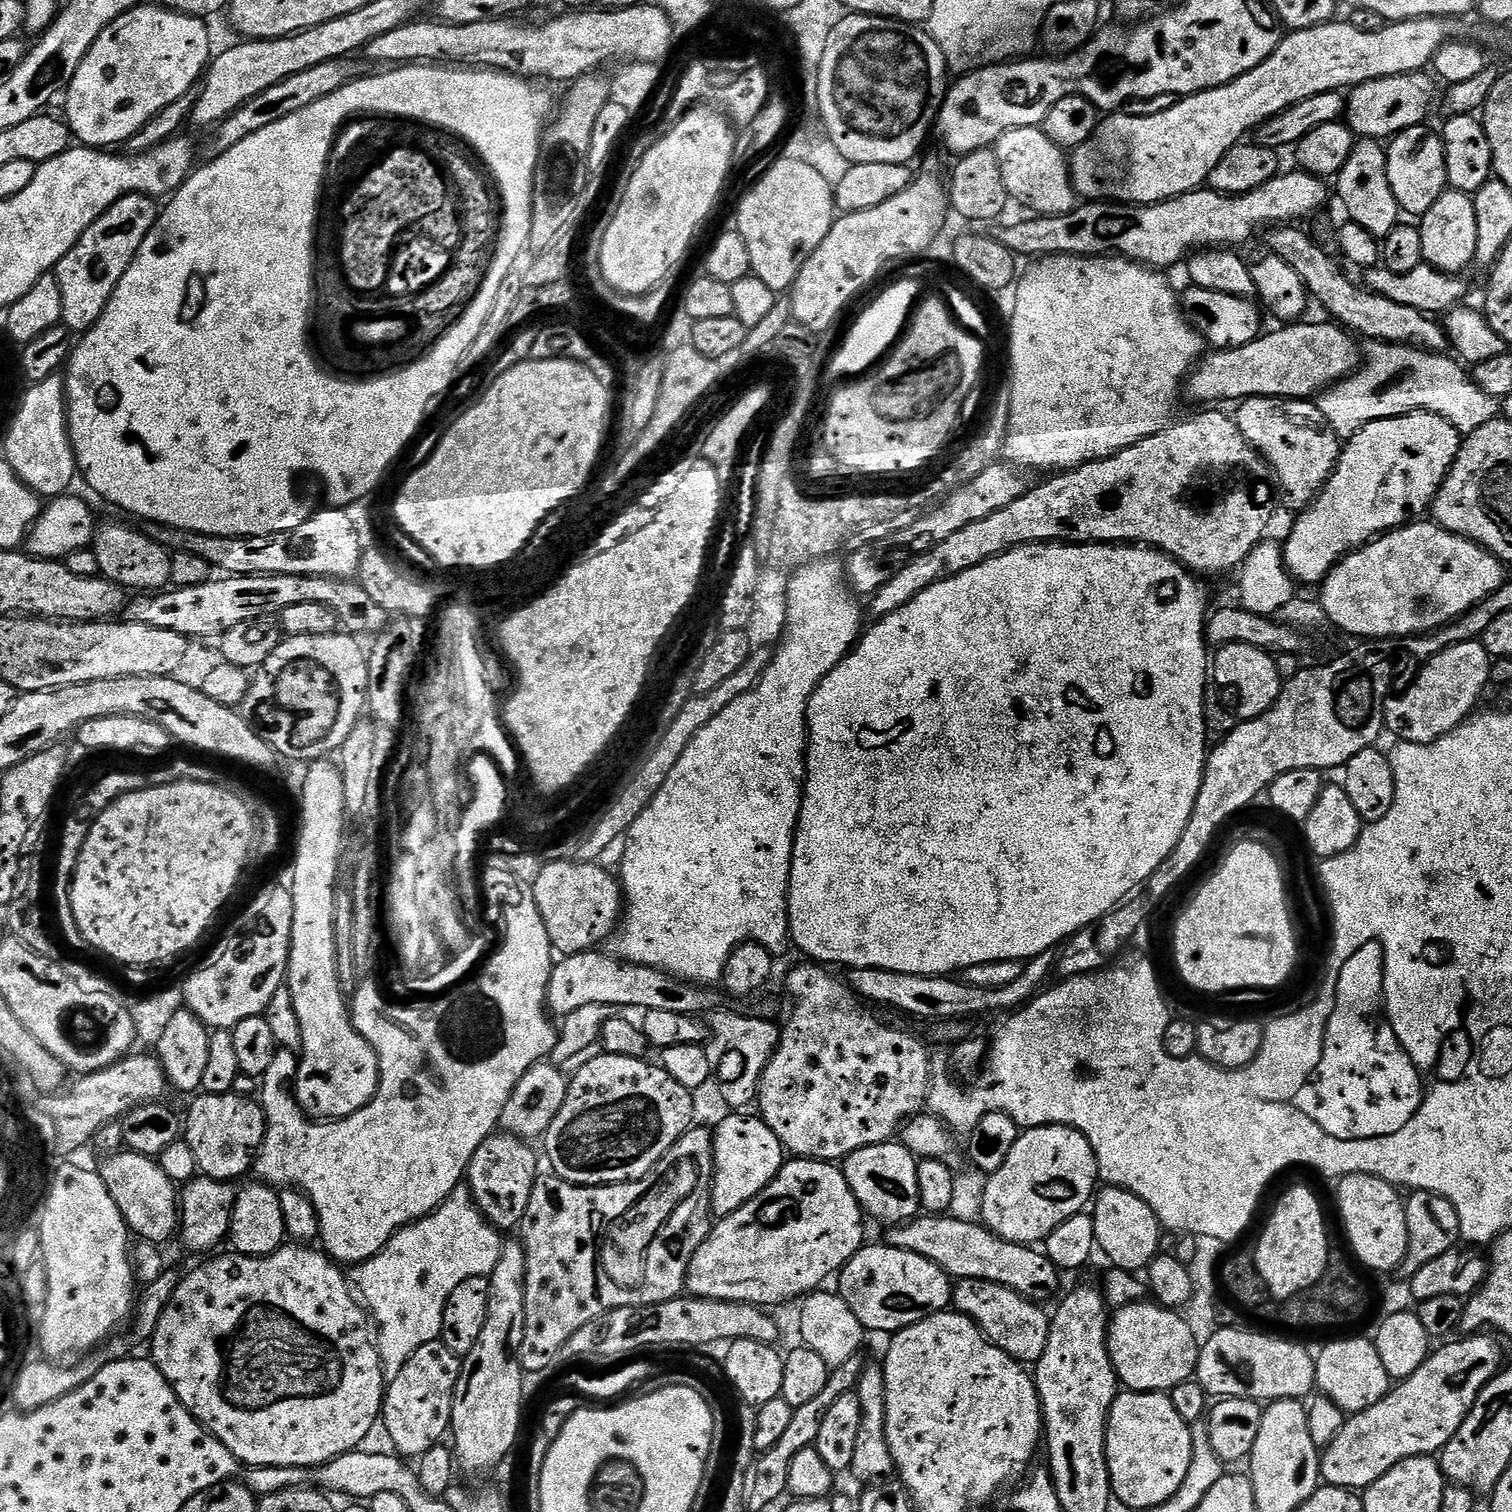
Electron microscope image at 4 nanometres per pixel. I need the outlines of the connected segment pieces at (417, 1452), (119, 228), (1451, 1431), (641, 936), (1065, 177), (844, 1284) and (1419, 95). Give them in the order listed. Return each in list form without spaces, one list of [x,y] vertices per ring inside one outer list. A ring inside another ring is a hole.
[[[438,1339],[426,1342],[426,1346],[418,1346],[418,1350],[414,1350],[414,1358],[410,1358],[410,1362],[406,1362],[402,1370],[398,1370],[393,1380],[387,1381],[382,1409],[382,1428],[384,1424],[389,1442],[397,1448],[393,1449],[401,1457],[419,1458],[449,1435],[452,1426],[452,1399],[456,1393],[461,1363],[461,1357],[455,1356],[450,1346],[446,1346],[443,1340]]]
[[[132,192],[123,196],[114,206],[110,206],[94,223],[78,238],[76,245],[69,250],[56,264],[54,275],[58,282],[58,290],[62,290],[62,318],[64,325],[72,334],[89,332],[102,318],[102,310],[106,310],[106,302],[114,294],[118,282],[122,282],[122,274],[134,262],[146,234],[156,224],[158,215],[157,201],[151,196],[142,196]]]
[[[1468,1334],[1460,1339],[1464,1340],[1453,1339],[1437,1347],[1440,1349],[1435,1349],[1414,1374],[1399,1381],[1374,1406],[1345,1419],[1342,1430],[1320,1458],[1320,1479],[1325,1485],[1349,1490],[1369,1488],[1406,1458],[1436,1456],[1458,1434],[1478,1394],[1505,1363],[1505,1345],[1495,1335]]]
[[[839,559],[815,560],[795,569],[786,584],[787,593],[787,624],[784,627],[782,639],[775,649],[768,669],[760,675],[759,682],[746,694],[738,698],[738,702],[730,702],[718,718],[706,722],[698,734],[694,734],[694,742],[686,746],[686,754],[678,758],[678,766],[670,770],[670,778],[662,785],[662,790],[638,814],[638,822],[630,826],[626,839],[623,841],[624,857],[620,860],[618,879],[624,893],[622,919],[611,937],[611,955],[618,960],[625,960],[627,964],[646,966],[654,970],[662,970],[668,976],[676,976],[679,980],[686,980],[697,986],[716,986],[724,979],[726,962],[730,954],[743,944],[760,944],[767,952],[779,954],[784,947],[789,947],[790,933],[788,930],[788,879],[792,869],[792,847],[796,841],[796,823],[800,817],[800,799],[804,797],[804,778],[806,775],[806,749],[808,747],[808,703],[814,690],[830,674],[830,670],[837,668],[845,656],[852,651],[854,645],[862,635],[860,628],[860,604],[857,597],[850,591],[846,572],[840,569]]]
[[[1043,127],[1015,128],[1004,132],[1002,138],[998,138],[994,145],[994,151],[998,158],[998,166],[1002,169],[1002,182],[1006,182],[1006,190],[1013,201],[1016,200],[1024,208],[1029,208],[1029,213],[1038,216],[1057,216],[1073,212],[1078,207],[1078,197],[1072,186],[1072,174],[1070,160],[1065,149],[1059,148],[1052,139],[1044,133]]]
[[[883,1242],[865,1243],[840,1269],[839,1280],[841,1298],[850,1310],[854,1310],[858,1322],[862,1322],[869,1333],[895,1334],[935,1312],[945,1311],[951,1305],[954,1287],[953,1277],[930,1262],[930,1258],[922,1258],[922,1254],[910,1250],[892,1248]]]
[[[1421,70],[1398,74],[1397,76],[1387,76],[1386,78],[1374,78],[1370,82],[1359,84],[1357,88],[1351,89],[1346,100],[1346,123],[1348,127],[1352,129],[1353,133],[1363,134],[1369,140],[1384,142],[1410,126],[1425,123],[1429,119],[1427,116],[1431,114],[1432,107],[1438,104],[1442,96],[1442,88],[1437,77],[1432,74],[1427,76],[1428,74],[1427,71]]]

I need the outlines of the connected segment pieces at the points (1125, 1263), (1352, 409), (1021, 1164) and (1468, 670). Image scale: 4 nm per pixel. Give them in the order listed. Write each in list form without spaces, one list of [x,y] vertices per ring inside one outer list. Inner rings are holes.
[[[1104,1186],[1099,1189],[1094,1200],[1094,1207],[1090,1212],[1094,1222],[1094,1234],[1096,1235],[1096,1247],[1109,1261],[1111,1267],[1121,1268],[1133,1274],[1140,1274],[1152,1263],[1152,1259],[1161,1251],[1160,1232],[1162,1225],[1160,1220],[1134,1194],[1130,1194],[1121,1188]]]
[[[1385,340],[1365,343],[1362,348],[1360,367],[1351,376],[1339,380],[1331,388],[1326,388],[1319,393],[1318,403],[1322,414],[1328,425],[1334,430],[1334,434],[1344,442],[1351,440],[1354,434],[1358,434],[1358,430],[1362,430],[1362,426],[1366,426],[1370,422],[1378,422],[1411,412],[1438,414],[1442,418],[1446,418],[1446,422],[1450,422],[1462,434],[1478,430],[1478,426],[1486,426],[1486,422],[1497,419],[1501,415],[1501,401],[1491,392],[1477,386],[1466,371],[1465,365],[1457,362],[1451,355],[1449,356],[1429,352],[1422,348],[1414,348],[1410,344],[1388,344]]]
[[[1066,1124],[1030,1128],[1021,1131],[1006,1162],[987,1177],[979,1219],[1004,1240],[1036,1246],[1066,1218],[1085,1211],[1097,1188],[1094,1150],[1077,1128]]]
[[[1480,640],[1450,646],[1437,656],[1427,657],[1425,664],[1428,665],[1417,674],[1416,681],[1405,690],[1401,700],[1394,701],[1395,699],[1389,698],[1384,702],[1384,723],[1405,744],[1433,744],[1448,732],[1453,732],[1473,715],[1472,707],[1479,702],[1484,687],[1489,687],[1490,684],[1488,675],[1492,669],[1492,660]]]

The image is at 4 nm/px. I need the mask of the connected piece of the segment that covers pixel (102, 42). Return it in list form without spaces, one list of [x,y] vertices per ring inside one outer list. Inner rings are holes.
[[[142,2],[137,8],[132,8],[126,14],[114,18],[114,22],[110,22],[110,26],[106,26],[106,30],[102,30],[102,34],[98,34],[98,40],[94,42],[94,46],[90,46],[86,58],[82,58],[82,66],[78,66],[74,78],[68,83],[66,89],[68,101],[65,102],[64,108],[68,111],[66,123],[73,137],[81,145],[97,150],[111,149],[113,147],[111,144],[127,145],[129,138],[134,134],[138,134],[138,130],[142,130],[142,126],[146,126],[146,122],[150,122],[150,118],[154,118],[154,114],[158,114],[158,110],[170,106],[170,102],[178,102],[178,98],[182,98],[189,90],[197,87],[198,81],[203,77],[210,63],[210,57],[213,55],[212,44],[208,41],[208,28],[204,24],[207,23],[201,17],[184,16],[181,12],[171,12],[163,6],[155,8],[154,5],[148,4],[148,2]]]

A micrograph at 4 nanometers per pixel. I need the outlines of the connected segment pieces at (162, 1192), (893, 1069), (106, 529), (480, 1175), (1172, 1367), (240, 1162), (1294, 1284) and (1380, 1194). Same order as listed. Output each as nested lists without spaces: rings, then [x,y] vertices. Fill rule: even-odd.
[[[121,1150],[115,1155],[105,1155],[100,1162],[98,1171],[102,1182],[106,1182],[106,1190],[110,1190],[110,1198],[114,1198],[118,1210],[122,1210],[122,1218],[128,1223],[129,1233],[136,1235],[137,1232],[141,1241],[148,1241],[157,1246],[164,1246],[172,1235],[177,1235],[181,1213],[178,1188],[170,1178],[166,1178],[166,1170],[162,1170],[159,1162],[151,1156],[143,1156],[127,1150]]]
[[[804,962],[801,968],[796,968],[788,977],[784,984],[788,987],[788,992],[792,995],[792,1013],[788,1016],[788,1021],[780,1028],[780,1041],[776,1047],[776,1053],[770,1058],[766,1070],[760,1079],[758,1089],[758,1105],[760,1104],[759,1119],[763,1120],[774,1134],[783,1142],[785,1149],[793,1157],[806,1160],[826,1160],[829,1162],[843,1162],[854,1150],[862,1150],[866,1146],[875,1144],[886,1144],[893,1139],[892,1136],[901,1131],[902,1125],[909,1118],[917,1115],[928,1103],[928,1088],[932,1084],[932,1073],[934,1065],[928,1061],[928,1048],[912,1032],[907,1032],[904,1028],[895,1028],[892,1024],[887,1024],[884,1020],[879,1020],[875,1016],[873,1009],[860,998],[843,979],[831,976],[827,967],[815,962]]]
[[[101,523],[92,538],[90,551],[98,558],[100,576],[119,588],[133,588],[136,594],[155,594],[169,587],[172,561],[169,549],[153,540],[147,531],[135,532],[124,524]]]
[[[493,1134],[484,1139],[478,1150],[474,1150],[474,1158],[468,1163],[466,1187],[478,1210],[497,1230],[519,1229],[526,1206],[530,1206],[530,1190],[538,1179],[536,1152],[532,1148],[535,1147],[529,1141],[518,1136]]]
[[[1155,1302],[1117,1308],[1108,1322],[1108,1353],[1117,1381],[1130,1392],[1168,1394],[1174,1386],[1193,1379],[1200,1347],[1183,1315],[1170,1308],[1161,1308]]]
[[[232,1091],[222,1094],[210,1094],[204,1092],[197,1095],[192,1105],[188,1108],[188,1117],[182,1120],[182,1139],[190,1146],[194,1154],[194,1162],[200,1176],[208,1176],[211,1180],[236,1182],[239,1176],[244,1176],[255,1165],[256,1155],[264,1141],[264,1135],[268,1129],[268,1117],[263,1103],[255,1104],[256,1100],[237,1096]]]
[[[1292,1188],[1280,1196],[1276,1209],[1268,1216],[1268,1225],[1254,1247],[1258,1274],[1262,1274],[1262,1282],[1266,1282],[1269,1297],[1273,1301],[1288,1300],[1294,1294],[1305,1292],[1324,1276],[1330,1263],[1328,1252],[1328,1228],[1324,1225],[1324,1212],[1320,1209],[1320,1200],[1308,1188]]]
[[[1370,1174],[1342,1176],[1337,1184],[1340,1185],[1336,1188],[1336,1208],[1352,1247],[1351,1255],[1376,1272],[1395,1273],[1408,1253],[1406,1210],[1396,1185]]]

